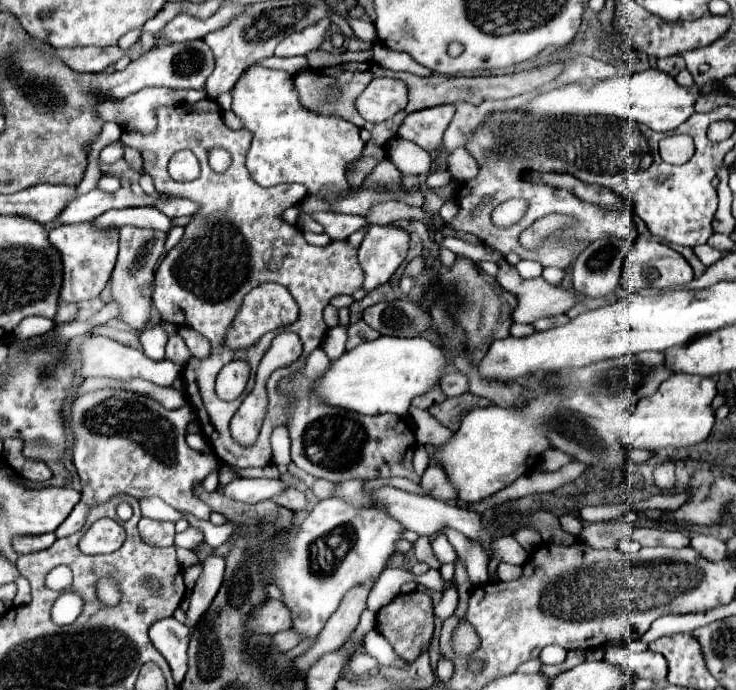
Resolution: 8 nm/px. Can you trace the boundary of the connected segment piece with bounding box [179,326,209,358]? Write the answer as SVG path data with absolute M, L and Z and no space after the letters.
M183 326L183 328L179 328L179 334L185 338L185 342L187 342L193 356L205 358L209 354L209 342L201 334L197 334L193 328Z

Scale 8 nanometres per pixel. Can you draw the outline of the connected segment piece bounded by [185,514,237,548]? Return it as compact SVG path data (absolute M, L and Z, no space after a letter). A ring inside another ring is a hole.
M185 514L185 518L187 518L187 522L189 522L191 526L199 528L199 530L205 534L205 542L207 542L211 548L219 548L221 544L225 544L225 542L231 538L231 534L237 530L237 524L235 524L235 522L227 522L227 524L223 524L223 526L215 526L215 524L211 524L211 522L201 522L201 520L197 520L197 518L191 516L191 514Z

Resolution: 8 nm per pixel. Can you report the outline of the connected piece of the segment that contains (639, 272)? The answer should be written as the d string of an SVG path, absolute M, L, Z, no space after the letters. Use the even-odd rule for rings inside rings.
M637 238L631 254L625 260L625 268L623 268L623 278L621 284L627 292L635 292L639 288L669 288L669 286L681 286L693 280L693 268L689 266L689 262L675 252L673 248L657 242L657 240L649 240L649 238Z

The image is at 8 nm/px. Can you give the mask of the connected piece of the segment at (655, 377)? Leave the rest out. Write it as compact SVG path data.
M659 352L621 356L557 374L535 374L531 382L537 384L525 390L527 404L523 410L501 406L471 410L463 418L461 428L453 434L453 438L435 448L435 460L455 486L459 502L471 504L483 500L535 468L539 456L551 446L541 432L541 422L545 416L553 414L557 408L573 408L595 418L603 418L603 408L609 412L629 410L639 398L653 394L669 376L671 372L663 368L663 354Z

